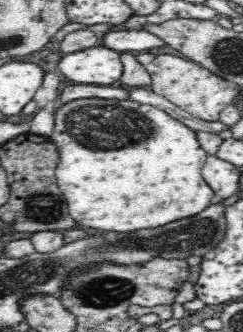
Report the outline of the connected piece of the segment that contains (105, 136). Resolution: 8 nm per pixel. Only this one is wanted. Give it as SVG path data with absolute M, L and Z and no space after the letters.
M82 98L62 104L54 115L53 134L51 134L50 138L57 147L59 156L61 156L61 162L59 162L59 166L56 166L54 175L59 190L63 193L67 204L69 204L68 209L71 212L71 216L81 226L89 226L89 228L97 228L97 230L105 230L105 232L135 232L135 230L143 230L143 228L159 228L159 226L165 226L169 222L177 222L177 220L195 216L195 214L203 212L216 200L214 190L202 177L202 168L209 154L199 144L195 130L185 126L164 110L159 110L155 106L141 104L131 99Z

